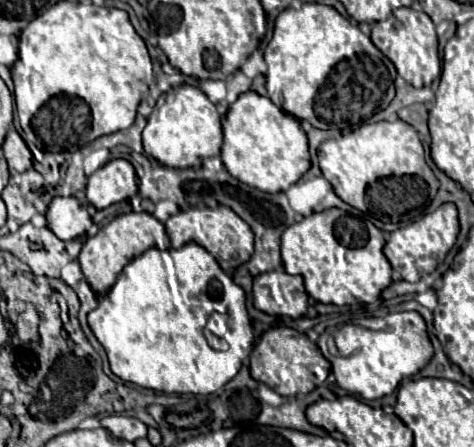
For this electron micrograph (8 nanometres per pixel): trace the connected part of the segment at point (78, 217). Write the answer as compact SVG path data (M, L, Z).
M54 197L46 211L46 219L50 231L62 241L87 236L87 231L95 224L76 197Z

